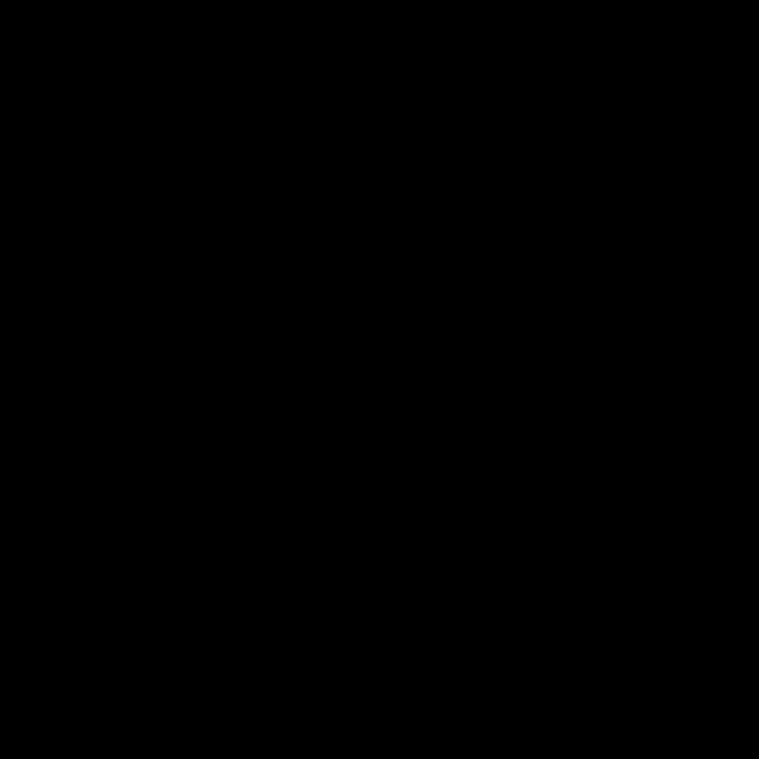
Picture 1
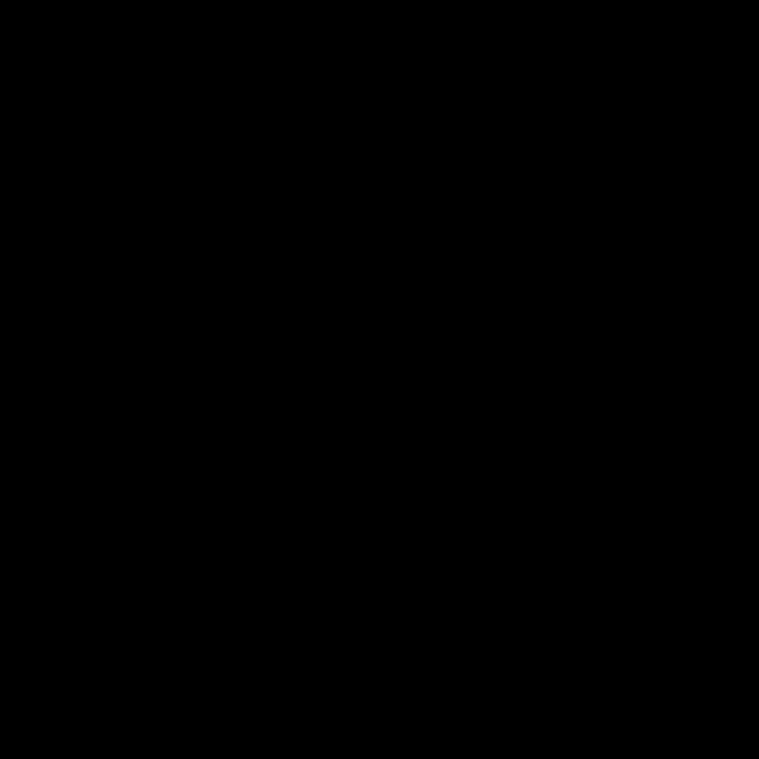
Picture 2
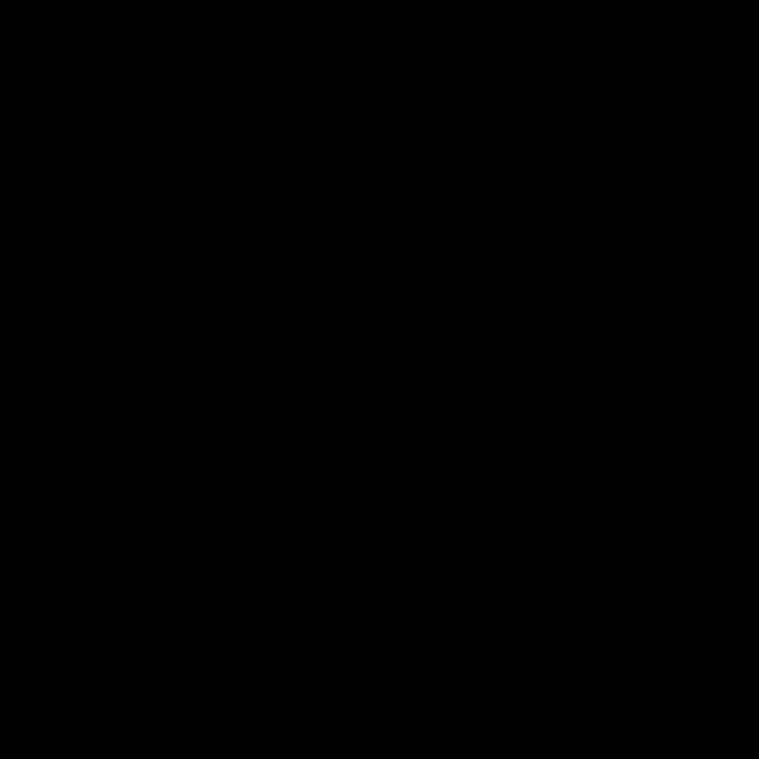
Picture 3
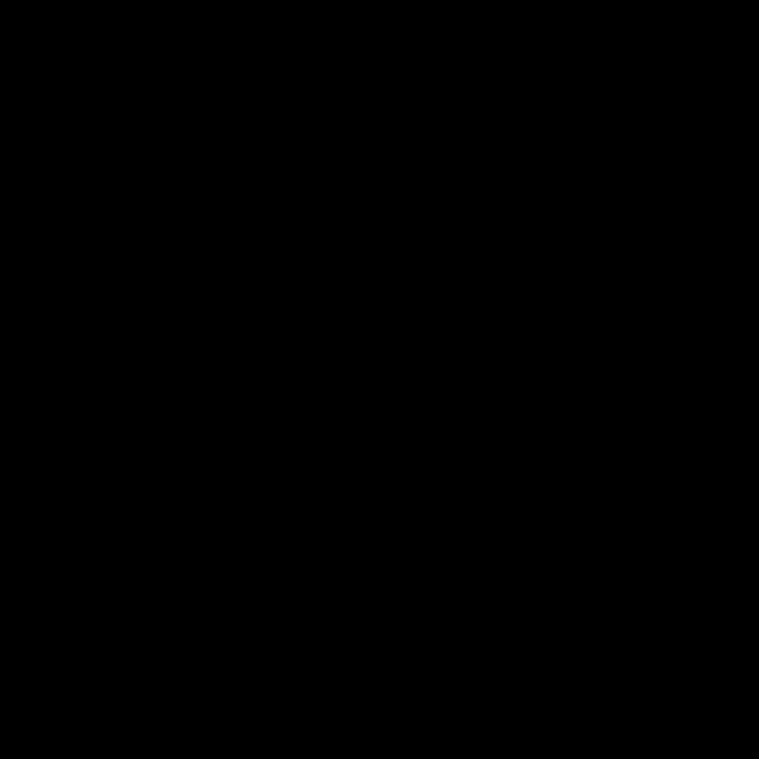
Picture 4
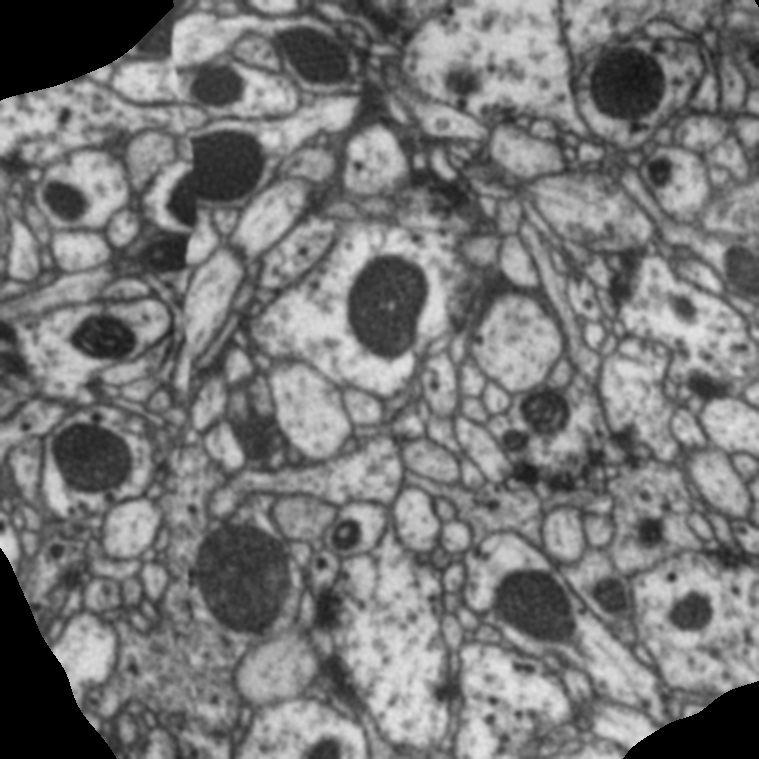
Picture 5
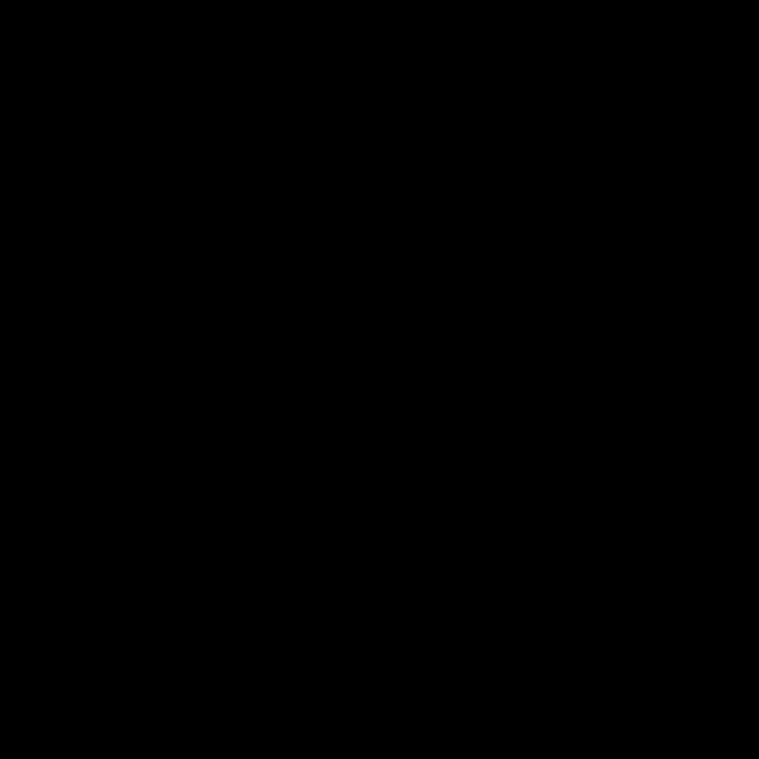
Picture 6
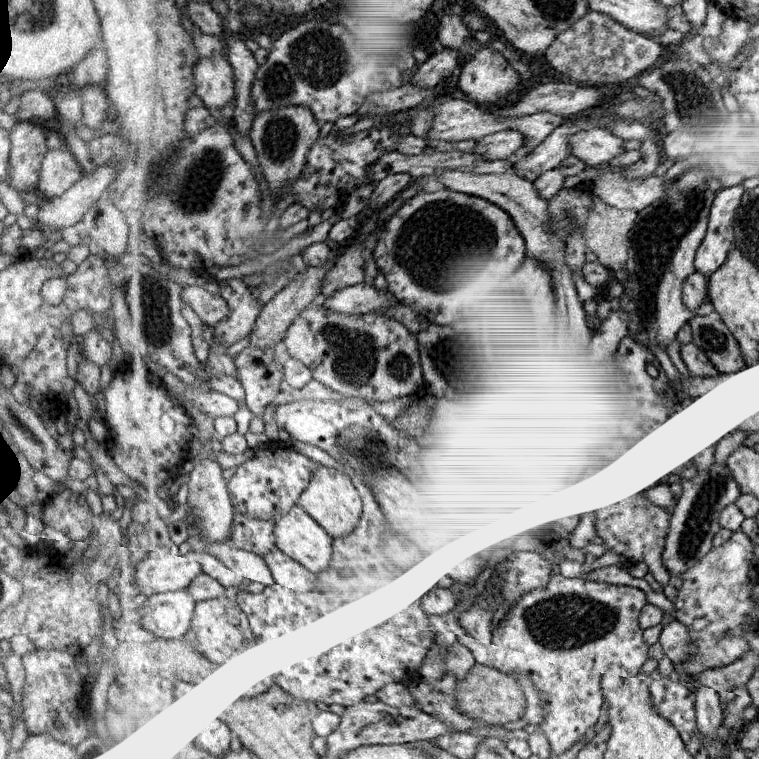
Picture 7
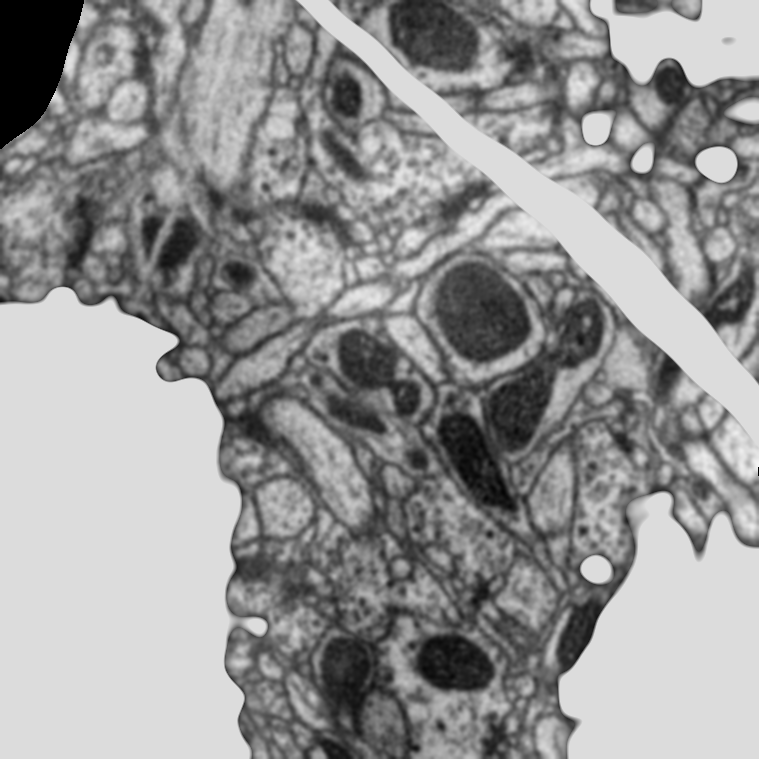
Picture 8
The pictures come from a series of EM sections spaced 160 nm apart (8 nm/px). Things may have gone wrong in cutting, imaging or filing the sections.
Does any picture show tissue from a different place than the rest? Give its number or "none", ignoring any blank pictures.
5

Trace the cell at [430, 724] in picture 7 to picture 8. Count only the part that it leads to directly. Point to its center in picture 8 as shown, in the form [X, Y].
[268, 698]

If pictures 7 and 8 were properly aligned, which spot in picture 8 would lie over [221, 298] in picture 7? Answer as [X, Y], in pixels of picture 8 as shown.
[249, 266]

